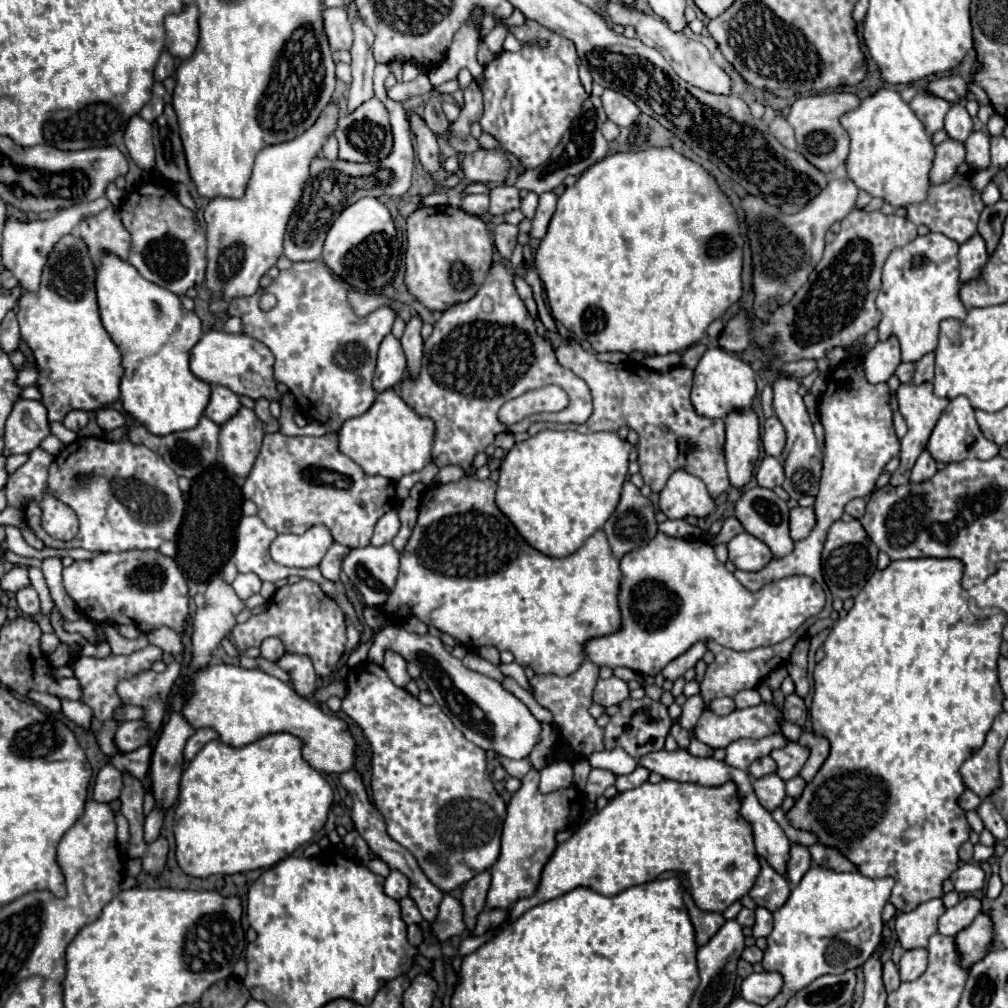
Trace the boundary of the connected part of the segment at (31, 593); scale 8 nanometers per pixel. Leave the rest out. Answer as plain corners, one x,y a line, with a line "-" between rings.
32,586
22,588
20,592
16,592
16,600
18,600
18,606
24,614
28,614
28,616
40,614
40,598
38,598
38,594

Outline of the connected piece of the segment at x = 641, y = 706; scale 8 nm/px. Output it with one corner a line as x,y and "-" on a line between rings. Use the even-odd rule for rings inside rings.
642,698
642,700
624,700
620,704
620,712
614,714
608,722
608,726
604,728
604,746
606,750
612,750
616,746
622,746
630,756
640,758
648,752
656,752
664,748
664,738
668,736
672,726
672,718
668,716
668,710
664,704
650,700
650,698

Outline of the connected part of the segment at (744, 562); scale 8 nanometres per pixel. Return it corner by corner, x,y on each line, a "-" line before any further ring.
742,532
728,542
728,556
740,570
762,570
772,560
770,548
748,532

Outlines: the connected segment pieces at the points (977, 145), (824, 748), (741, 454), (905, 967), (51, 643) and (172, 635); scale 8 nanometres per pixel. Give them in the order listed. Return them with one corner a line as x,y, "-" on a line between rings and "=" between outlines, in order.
972,132
966,144
966,164
982,170
990,166
990,136
986,132
=
804,732
798,742
810,748
810,756
808,756
804,768
800,770
800,776
802,776
806,782
810,782
810,780
816,776
816,772
822,768
824,760
826,760
828,754
830,754
830,742
828,742
826,738
816,736
816,734
810,734
810,732
=
752,410
728,414
724,452
730,484
734,488
746,486
760,456
760,424
758,416
=
914,948
914,950
908,950
898,968
900,968
900,980
902,982
910,982
910,980
916,980
924,970
926,970
926,964
928,964
928,952
924,948
=
42,634
42,640
40,640
40,648
44,652
44,656
50,656
56,648
58,648
60,640
56,634
=
166,626
152,630
152,632
148,634
148,640
150,640
154,646
162,648
164,652
168,652
168,654
172,654
172,656
182,654
182,648
184,648
184,646
182,646
182,636
180,636
178,632
174,632
172,628
166,628

